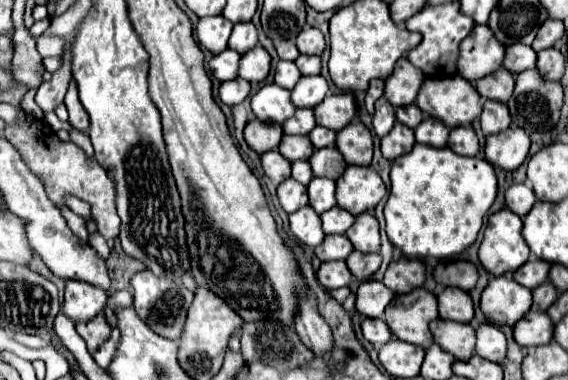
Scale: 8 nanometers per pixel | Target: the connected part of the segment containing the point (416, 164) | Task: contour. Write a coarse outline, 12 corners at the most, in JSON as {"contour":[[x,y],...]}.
{"contour":[[416,144],[396,158],[386,234],[452,258],[496,198],[494,166]]}

